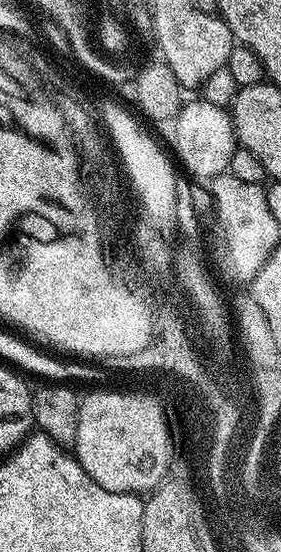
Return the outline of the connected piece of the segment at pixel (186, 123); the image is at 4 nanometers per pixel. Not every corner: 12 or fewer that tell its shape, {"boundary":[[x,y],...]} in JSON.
{"boundary":[[202,97],[174,120],[176,155],[193,180],[234,157],[231,114]]}

